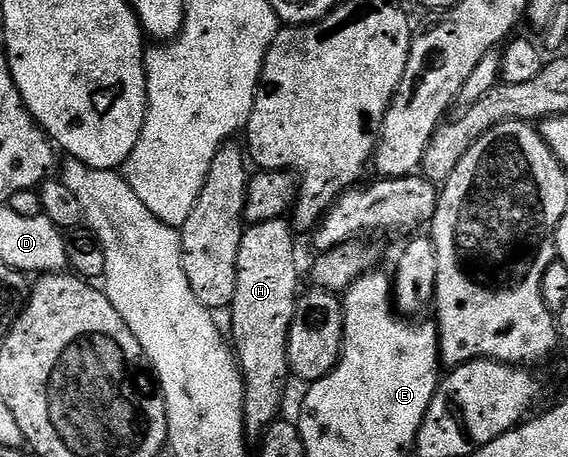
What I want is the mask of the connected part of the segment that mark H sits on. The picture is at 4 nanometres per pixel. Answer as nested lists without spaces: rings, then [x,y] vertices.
[[[284,218],[270,220],[266,224],[254,224],[245,229],[242,236],[242,244],[238,248],[238,280],[234,288],[234,300],[230,307],[230,315],[232,314],[232,338],[230,334],[230,342],[234,347],[234,357],[240,367],[240,372],[244,375],[244,433],[249,439],[259,439],[264,431],[281,417],[280,405],[284,402],[284,377],[287,379],[290,374],[288,368],[288,337],[290,336],[290,328],[296,311],[296,299],[302,290],[302,285],[300,286],[300,270],[296,267],[296,246],[292,243],[292,234],[294,235],[293,227]]]

